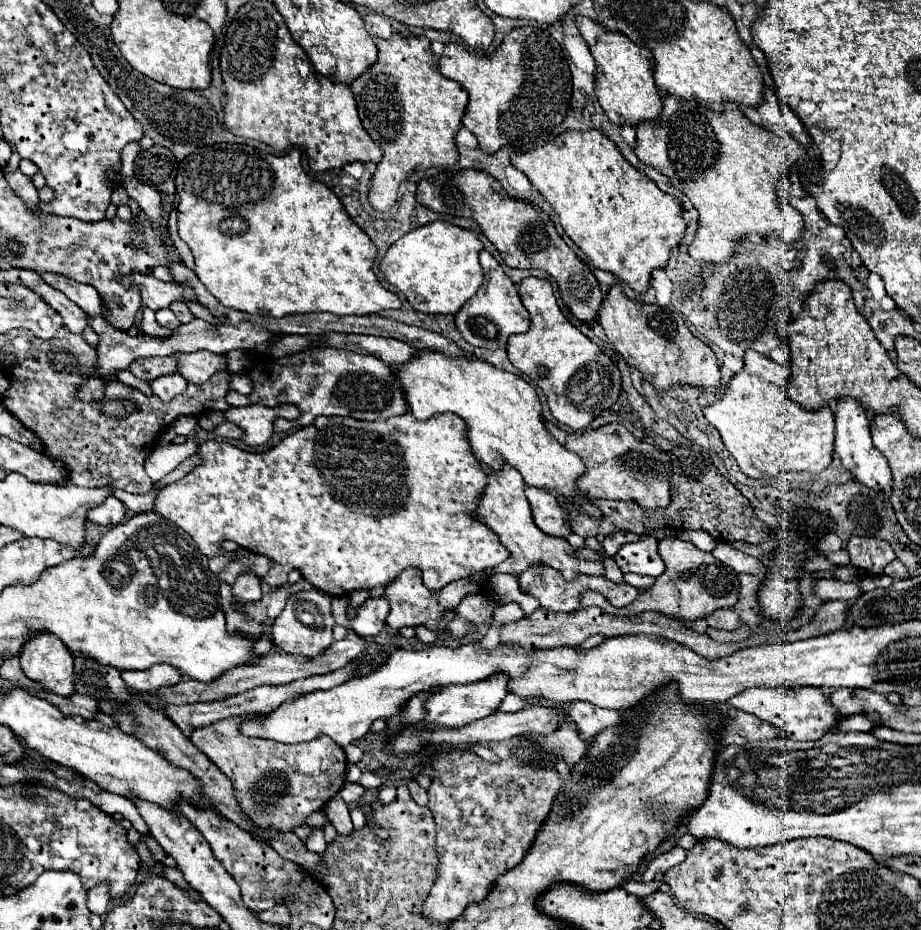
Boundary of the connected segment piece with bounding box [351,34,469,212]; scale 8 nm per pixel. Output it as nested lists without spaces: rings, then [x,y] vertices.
[[[393,34],[389,40],[377,40],[377,48],[377,62],[351,84],[351,90],[365,130],[383,150],[377,172],[371,178],[369,202],[375,210],[389,212],[397,202],[399,184],[409,172],[419,170],[419,166],[427,170],[433,166],[445,168],[457,164],[459,152],[455,134],[461,128],[469,96],[461,84],[439,72],[427,38],[401,38],[401,34]]]

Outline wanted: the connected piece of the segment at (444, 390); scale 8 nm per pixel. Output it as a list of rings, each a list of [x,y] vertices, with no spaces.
[[[415,350],[415,360],[407,364],[391,366],[397,384],[403,388],[409,412],[419,420],[429,420],[439,414],[455,414],[463,418],[467,426],[467,438],[477,460],[491,468],[501,468],[503,462],[515,466],[525,484],[551,490],[559,502],[563,498],[579,498],[581,510],[589,516],[601,512],[589,504],[587,496],[577,492],[575,478],[585,470],[577,454],[565,450],[543,426],[541,404],[531,384],[521,376],[493,368],[483,360],[471,360],[463,356],[447,356],[437,350]]]

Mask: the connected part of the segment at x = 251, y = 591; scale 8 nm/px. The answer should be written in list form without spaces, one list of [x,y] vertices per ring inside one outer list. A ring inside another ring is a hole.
[[[241,572],[233,584],[233,594],[241,602],[255,602],[261,598],[261,580],[253,572]]]

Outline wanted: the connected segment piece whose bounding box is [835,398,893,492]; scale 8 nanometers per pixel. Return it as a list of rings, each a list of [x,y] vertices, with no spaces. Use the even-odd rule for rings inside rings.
[[[843,398],[835,406],[835,454],[839,456],[841,466],[851,472],[853,480],[859,480],[867,488],[879,488],[881,492],[891,492],[893,478],[887,460],[879,450],[875,450],[869,434],[867,412],[861,408],[861,404],[855,404],[853,398],[851,400]]]

